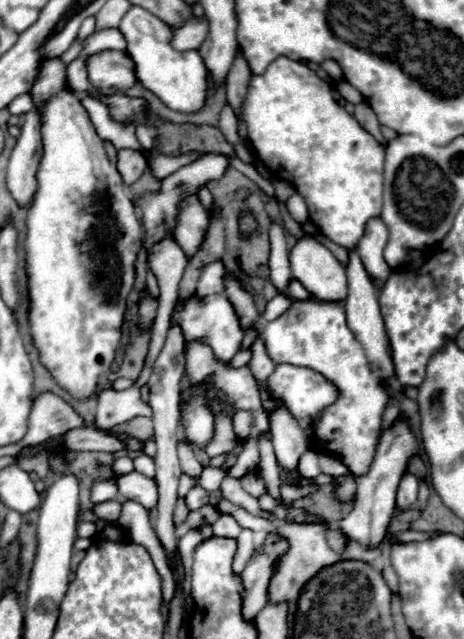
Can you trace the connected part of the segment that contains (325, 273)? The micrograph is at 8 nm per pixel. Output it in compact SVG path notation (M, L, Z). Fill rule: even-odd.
M304 236L290 252L292 276L320 302L342 302L348 296L346 270L316 238Z

